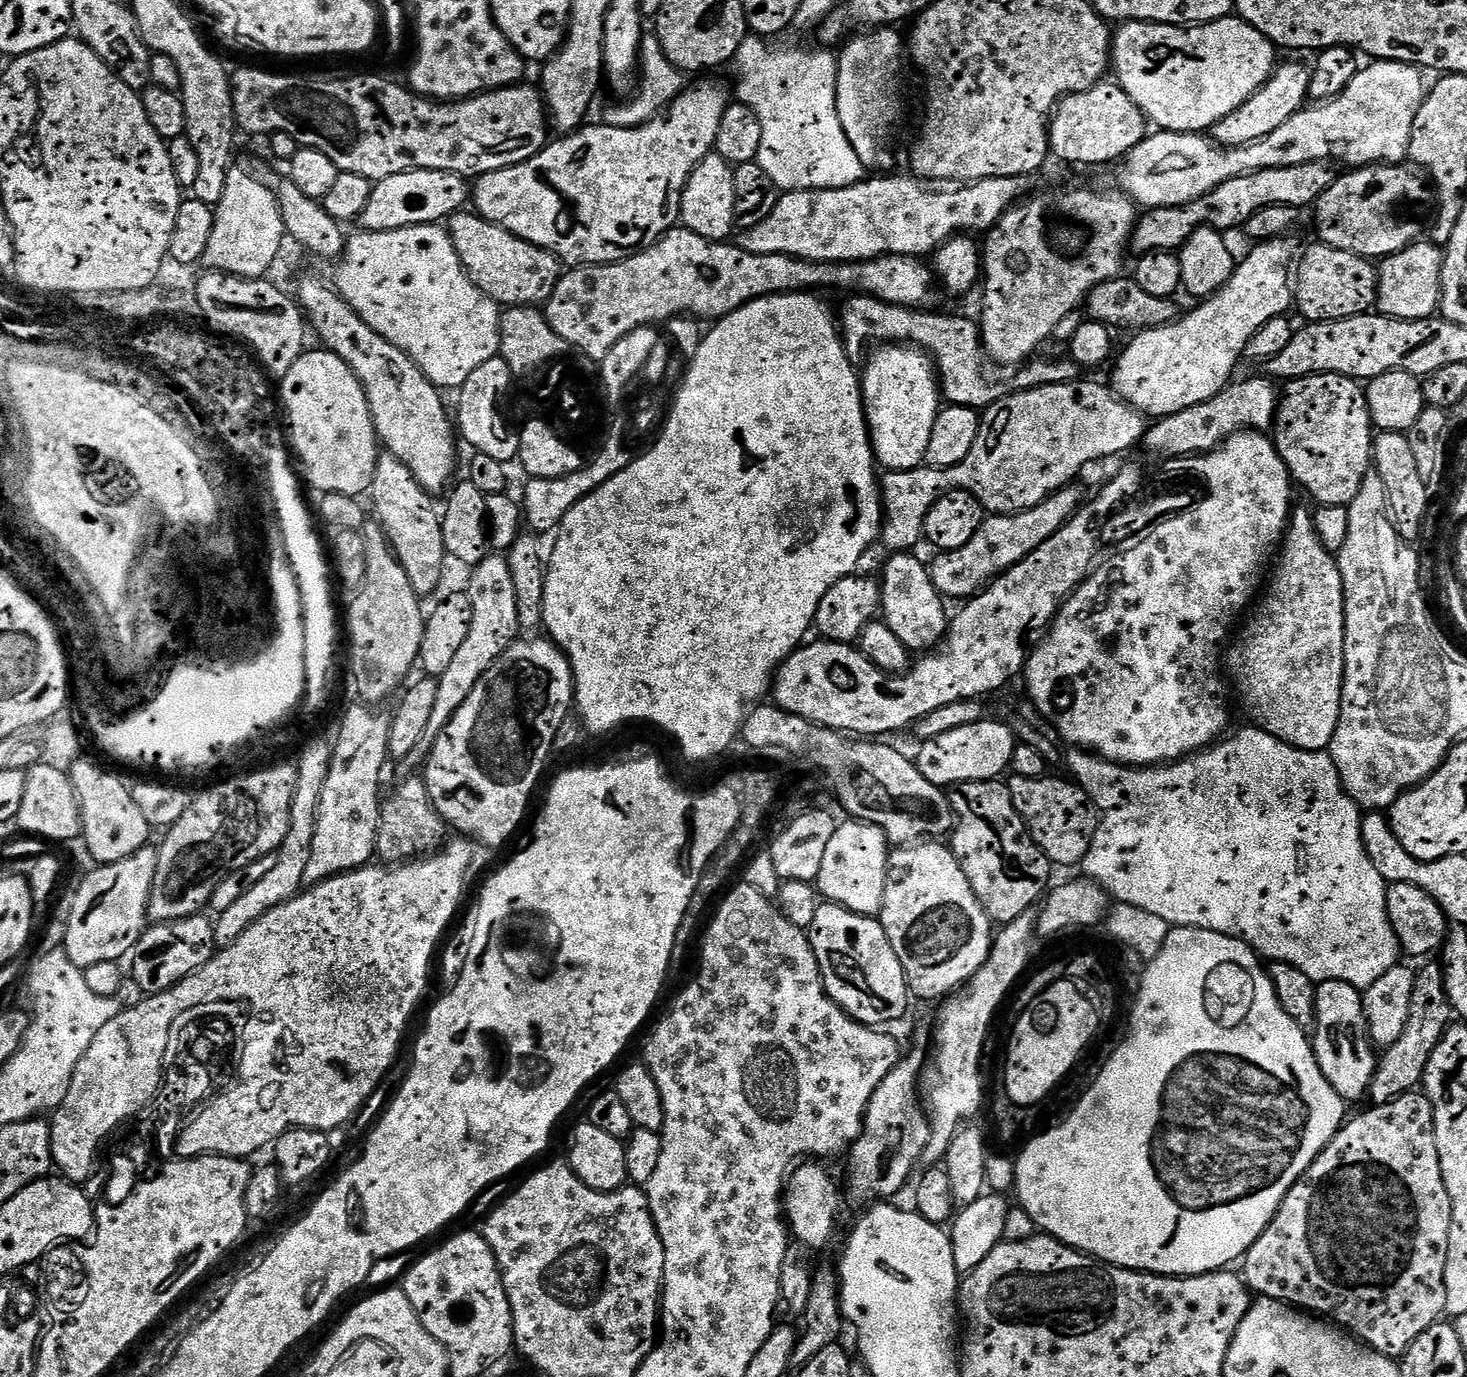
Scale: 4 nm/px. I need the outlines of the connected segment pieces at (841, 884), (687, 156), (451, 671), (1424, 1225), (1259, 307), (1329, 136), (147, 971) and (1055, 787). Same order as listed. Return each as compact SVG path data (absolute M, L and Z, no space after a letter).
M851 818L837 823L834 838L826 845L826 854L822 857L822 870L818 870L818 878L814 887L827 903L840 904L846 910L863 916L879 917L882 910L882 894L886 890L886 870L888 869L888 853L890 845L886 834L878 826L867 824L864 820Z
M704 80L701 84L694 85L693 88L692 85L685 87L684 91L664 109L661 115L654 117L652 120L647 120L646 123L640 124L637 128L619 128L618 126L610 126L603 122L597 122L597 124L589 123L575 132L570 132L556 138L560 140L553 139L545 144L538 155L526 162L515 164L502 170L494 170L485 176L475 177L474 187L470 192L471 203L473 205L476 203L474 205L475 211L483 220L489 220L491 224L502 226L506 230L510 230L510 234L514 234L534 246L544 248L547 252L552 252L556 255L557 260L561 262L569 260L569 265L613 264L619 260L625 260L627 256L632 256L635 252L641 252L643 248L648 248L650 245L655 244L664 233L677 227L680 218L682 190L686 186L694 166L698 166L698 162L702 162L702 158L713 155L716 139L718 138L718 126L722 122L722 114L726 114L729 103L729 85L727 88L726 85L719 84L716 80Z
M500 554L485 555L482 562L471 565L469 572L472 573L468 576L466 589L470 605L466 638L463 639L462 646L458 646L458 652L454 654L446 670L436 680L437 697L434 698L429 724L425 726L423 734L423 739L428 742L435 740L436 735L444 729L445 722L466 700L470 690L474 690L478 678L518 636L514 585L505 557Z
M1413 1090L1385 1104L1369 1107L1369 1112L1347 1121L1319 1158L1304 1171L1304 1177L1286 1194L1275 1218L1242 1257L1242 1279L1257 1297L1280 1300L1320 1318L1335 1322L1353 1337L1384 1356L1403 1357L1418 1334L1430 1330L1445 1315L1446 1306L1446 1246L1450 1246L1450 1194L1442 1182L1442 1166L1438 1158L1438 1142L1434 1134L1434 1110L1423 1091Z
M1292 238L1265 240L1252 246L1248 257L1233 267L1232 277L1214 295L1201 299L1197 303L1200 305L1193 312L1188 312L1185 316L1183 313L1171 324L1164 324L1160 328L1146 328L1133 335L1136 337L1125 346L1124 353L1115 357L1116 369L1112 372L1112 380L1110 379L1112 391L1124 403L1148 418L1178 414L1190 406L1198 406L1214 398L1223 388L1233 383L1237 375L1236 363L1245 359L1244 351L1250 338L1254 338L1254 334L1258 334L1258 330L1266 326L1270 318L1285 315L1289 311L1287 308L1293 307L1294 280L1290 269L1297 256L1298 248L1296 252Z
M1377 60L1369 63L1369 68L1361 67L1356 73L1356 77L1350 82L1350 86L1346 86L1346 90L1342 90L1342 94L1338 94L1332 100L1313 103L1311 106L1301 108L1298 114L1294 114L1294 118L1290 118L1290 122L1278 126L1278 130L1274 130L1274 134L1266 134L1266 138L1262 138L1253 144L1246 146L1238 146L1237 148L1222 148L1219 144L1213 142L1207 135L1197 134L1194 132L1166 132L1163 130L1153 131L1145 136L1142 142L1138 142L1138 146L1134 146L1134 150L1130 150L1128 155L1124 157L1120 168L1120 184L1119 191L1125 196L1129 196L1141 209L1150 208L1177 208L1178 206L1186 206L1190 202L1194 202L1198 198L1202 198L1206 194L1210 194L1210 190L1214 190L1218 186L1222 186L1222 182L1230 182L1230 178L1238 178L1242 174L1250 174L1258 170L1270 170L1271 168L1281 168L1282 166L1298 166L1307 160L1323 160L1325 162L1337 162L1348 164L1344 166L1367 166L1370 164L1398 164L1408 160L1408 147L1410 146L1410 134L1414 126L1414 118L1418 114L1420 104L1426 95L1426 84L1424 88L1424 80L1421 69L1414 64L1403 64L1402 62L1394 62L1393 60Z
M197 914L174 922L145 927L140 933L140 940L130 953L130 979L138 982L138 986L142 986L148 996L156 996L160 992L170 990L202 966L206 966L206 962L210 962L210 958L216 955L218 947L213 925L213 921L208 921L204 914Z
M1015 774L1007 777L1008 793L1014 802L1014 810L1028 827L1032 840L1040 847L1053 865L1072 868L1083 865L1096 833L1098 813L1095 804L1071 779L1059 780L1053 774L1042 778L1022 778Z

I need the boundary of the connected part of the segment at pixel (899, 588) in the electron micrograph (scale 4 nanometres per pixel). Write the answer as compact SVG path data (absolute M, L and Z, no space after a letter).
M907 551L889 555L887 557L889 560L884 564L884 569L878 573L880 582L879 615L882 617L884 625L898 638L898 642L902 642L908 647L909 653L924 654L929 650L935 649L943 641L944 637L947 636L950 612L944 609L945 601L937 588L932 584L931 571L918 557L912 555L916 554Z

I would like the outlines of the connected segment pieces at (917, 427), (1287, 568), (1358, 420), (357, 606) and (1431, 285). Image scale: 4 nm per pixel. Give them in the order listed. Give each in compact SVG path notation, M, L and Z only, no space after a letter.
M896 342L877 347L863 365L862 391L864 417L868 419L868 437L872 439L872 454L876 457L877 465L890 472L905 472L921 467L926 446L930 446L930 433L934 430L934 422L942 407L938 369L932 357L923 348L901 346Z
M1297 507L1292 515L1288 517L1288 530L1284 533L1282 547L1278 552L1280 565L1276 568L1276 573L1272 576L1272 585L1268 588L1268 593L1255 605L1256 613L1252 616L1252 621L1244 628L1244 633L1240 636L1240 641L1236 645L1233 643L1226 652L1226 668L1232 671L1232 676L1236 679L1236 692L1240 695L1240 700L1244 703L1246 711L1252 715L1251 723L1255 727L1269 732L1274 738L1286 742L1295 748L1301 748L1307 752L1322 752L1331 745L1334 738L1334 730L1338 726L1340 717L1340 707L1342 706L1342 690L1344 689L1344 587L1342 586L1342 574L1337 557L1322 546L1318 534L1314 530L1312 512L1309 509Z
M1318 374L1289 380L1283 385L1278 400L1274 421L1274 443L1276 452L1288 467L1288 474L1297 485L1300 484L1316 499L1317 505L1342 504L1347 506L1358 494L1362 478L1373 467L1372 442L1374 425L1368 412L1368 398L1365 389L1348 376Z
M365 523L362 533L366 544L364 584L348 604L348 680L353 690L364 699L361 701L376 706L379 700L386 699L407 678L412 667L417 667L426 616L423 611L420 613L421 597L410 586L410 580L396 560L379 524Z
M1417 242L1392 256L1383 257L1378 264L1380 289L1376 295L1376 308L1379 315L1394 320L1433 319L1440 307L1443 266L1441 245L1431 242Z

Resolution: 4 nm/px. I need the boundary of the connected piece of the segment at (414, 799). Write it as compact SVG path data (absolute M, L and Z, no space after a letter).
M416 774L409 776L412 777L402 781L389 796L387 793L383 797L380 806L380 821L376 834L376 856L392 866L435 853L445 843L446 837L444 835L449 835L450 832L443 818L432 809L423 779Z

